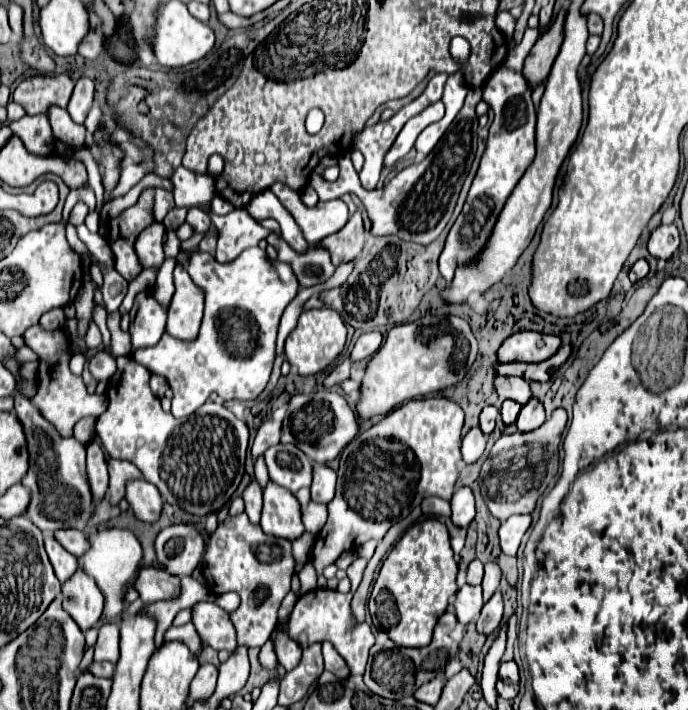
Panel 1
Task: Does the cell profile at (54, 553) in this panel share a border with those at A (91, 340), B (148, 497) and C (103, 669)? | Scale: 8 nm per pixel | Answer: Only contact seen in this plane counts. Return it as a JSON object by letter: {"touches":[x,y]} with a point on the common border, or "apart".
{"A":"apart","B":"apart","C":"apart"}

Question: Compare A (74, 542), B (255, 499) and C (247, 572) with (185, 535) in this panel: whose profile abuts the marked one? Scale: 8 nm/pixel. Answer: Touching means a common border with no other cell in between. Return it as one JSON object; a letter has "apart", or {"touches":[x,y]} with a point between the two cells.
{"A":"apart","B":"apart","C":{"touches":[204,543]}}

